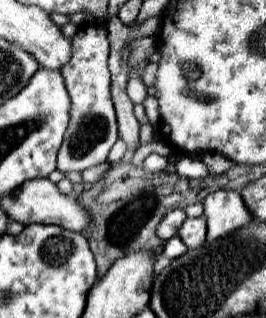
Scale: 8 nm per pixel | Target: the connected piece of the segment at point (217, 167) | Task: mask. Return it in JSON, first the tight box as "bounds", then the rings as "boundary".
{"bounds":[201,154,233,176],"boundary":[[[205,154],[201,160],[207,164],[209,174],[213,174],[213,176],[223,174],[223,172],[227,172],[229,168],[233,168],[233,162],[227,160],[225,156],[219,156],[219,154]]]}

